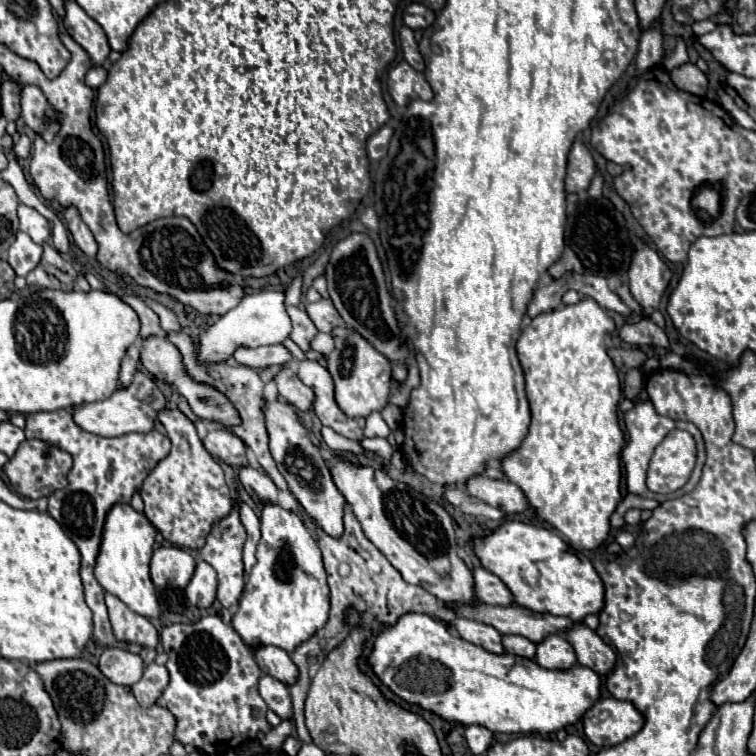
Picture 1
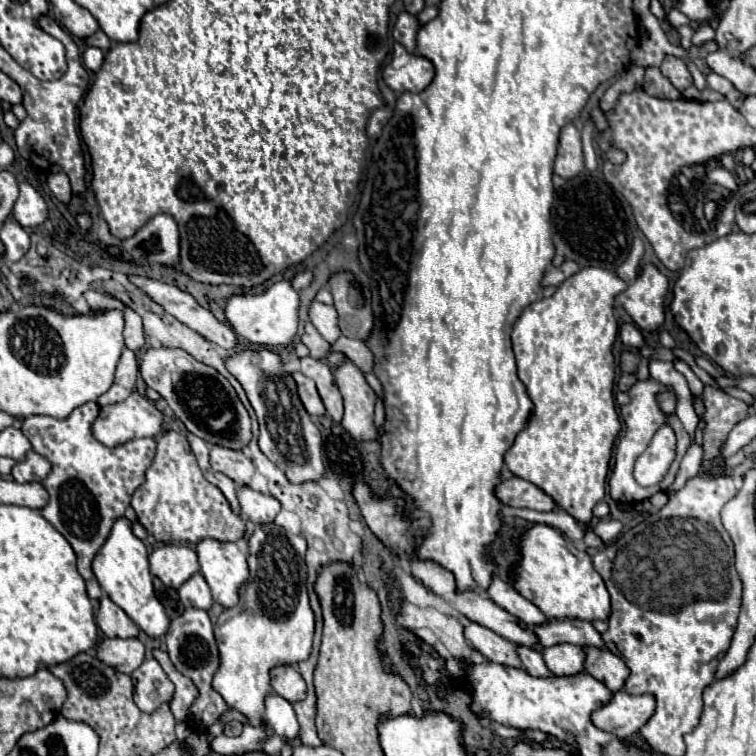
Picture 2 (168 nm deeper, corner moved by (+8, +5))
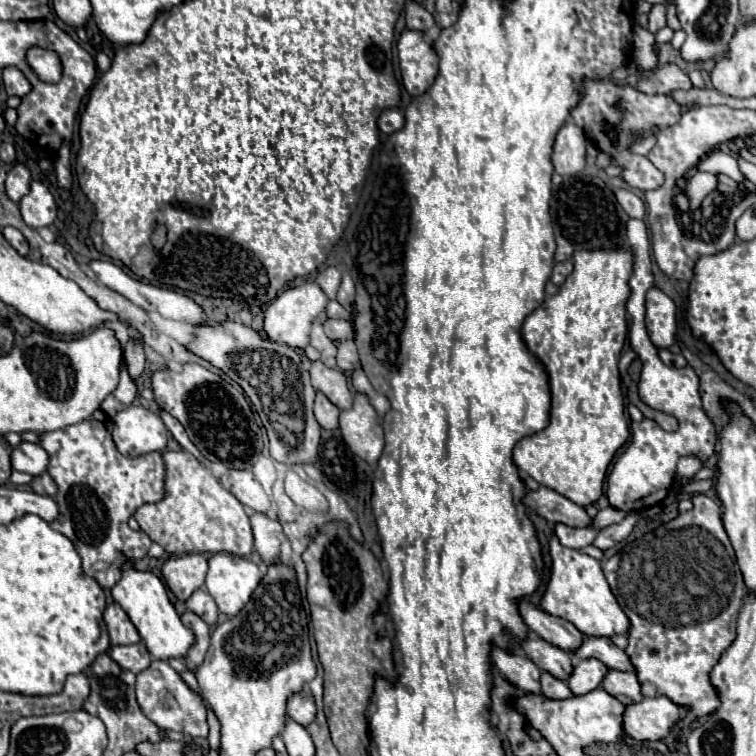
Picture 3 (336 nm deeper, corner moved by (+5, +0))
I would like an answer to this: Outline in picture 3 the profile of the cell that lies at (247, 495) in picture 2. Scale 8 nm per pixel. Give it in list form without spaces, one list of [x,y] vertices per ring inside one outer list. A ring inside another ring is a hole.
[[[251,515],[251,527],[255,535],[255,549],[265,561],[265,565],[275,565],[281,559],[281,543],[285,533],[279,521],[271,521],[267,515]]]

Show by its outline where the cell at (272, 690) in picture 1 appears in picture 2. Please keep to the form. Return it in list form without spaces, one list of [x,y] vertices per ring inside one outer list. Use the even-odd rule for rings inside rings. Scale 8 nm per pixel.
[[[270,692],[264,700],[264,720],[278,736],[288,738],[290,742],[298,736],[298,722],[292,704],[276,692]]]

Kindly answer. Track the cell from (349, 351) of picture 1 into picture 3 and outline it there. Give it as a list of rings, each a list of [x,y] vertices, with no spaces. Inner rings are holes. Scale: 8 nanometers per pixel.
[[[363,393],[355,395],[355,403],[349,411],[341,411],[339,427],[347,447],[355,455],[365,459],[369,465],[379,461],[385,445],[383,427],[379,425],[377,411],[369,405]]]

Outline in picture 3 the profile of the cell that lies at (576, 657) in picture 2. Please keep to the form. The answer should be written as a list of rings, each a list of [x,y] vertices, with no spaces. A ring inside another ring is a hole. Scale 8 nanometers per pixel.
[[[585,659],[575,665],[575,671],[569,677],[567,685],[573,691],[573,695],[585,695],[601,687],[601,681],[607,673],[609,673],[609,667],[605,667],[601,661]]]

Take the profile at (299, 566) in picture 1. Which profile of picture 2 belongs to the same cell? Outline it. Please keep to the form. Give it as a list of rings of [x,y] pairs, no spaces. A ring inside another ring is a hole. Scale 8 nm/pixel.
[[[260,524],[248,540],[250,576],[240,588],[244,600],[242,612],[226,608],[216,622],[216,640],[220,650],[220,668],[212,686],[238,712],[248,716],[248,724],[262,726],[264,698],[272,690],[268,670],[278,664],[306,660],[312,650],[314,612],[308,600],[306,540],[284,532],[276,524]]]

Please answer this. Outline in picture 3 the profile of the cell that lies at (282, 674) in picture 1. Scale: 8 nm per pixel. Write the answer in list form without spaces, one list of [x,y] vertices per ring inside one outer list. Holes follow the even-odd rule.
[[[303,691],[293,695],[293,699],[289,699],[287,703],[287,715],[297,721],[299,725],[307,727],[313,719],[315,719],[315,703],[311,695],[305,695]]]

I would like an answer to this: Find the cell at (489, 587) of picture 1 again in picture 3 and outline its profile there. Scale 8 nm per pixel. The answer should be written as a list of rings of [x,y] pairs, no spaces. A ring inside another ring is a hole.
[[[521,603],[519,611],[521,611],[523,621],[529,625],[529,629],[533,633],[537,633],[541,639],[545,639],[547,643],[551,643],[563,651],[569,651],[569,653],[573,653],[581,647],[583,633],[569,621],[565,621],[561,617],[553,617],[545,611],[539,611],[531,603]]]

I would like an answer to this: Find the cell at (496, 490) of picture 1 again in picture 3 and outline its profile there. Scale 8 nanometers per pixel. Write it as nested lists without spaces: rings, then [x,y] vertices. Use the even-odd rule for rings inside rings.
[[[541,487],[539,491],[529,491],[523,503],[553,523],[565,523],[571,527],[589,527],[593,523],[593,517],[589,517],[585,507],[579,507],[577,503],[547,487]]]

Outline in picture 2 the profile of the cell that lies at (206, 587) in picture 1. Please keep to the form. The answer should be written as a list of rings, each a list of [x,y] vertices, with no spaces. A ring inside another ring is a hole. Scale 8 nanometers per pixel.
[[[196,572],[194,576],[190,576],[180,588],[180,602],[186,608],[202,608],[202,610],[210,610],[212,606],[212,594],[210,594],[210,586],[206,584],[204,576],[200,572]]]

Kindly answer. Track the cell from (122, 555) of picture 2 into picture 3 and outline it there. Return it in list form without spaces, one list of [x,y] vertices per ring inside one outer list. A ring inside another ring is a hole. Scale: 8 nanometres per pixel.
[[[125,563],[123,577],[111,589],[111,595],[125,609],[125,613],[129,615],[129,619],[137,627],[137,631],[139,631],[139,635],[141,635],[143,643],[147,645],[147,651],[151,653],[153,659],[169,661],[175,657],[185,657],[187,651],[193,647],[193,643],[195,643],[193,631],[181,623],[175,607],[169,601],[165,585],[153,573],[141,573],[133,567],[133,563]]]

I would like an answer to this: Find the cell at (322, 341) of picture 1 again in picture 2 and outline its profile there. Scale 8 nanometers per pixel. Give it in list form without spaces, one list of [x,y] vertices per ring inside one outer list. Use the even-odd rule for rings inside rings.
[[[340,336],[334,344],[332,344],[332,352],[342,352],[348,354],[350,360],[354,360],[364,372],[374,372],[374,354],[368,348],[368,344],[364,340],[356,340],[356,338],[348,338],[348,336]]]

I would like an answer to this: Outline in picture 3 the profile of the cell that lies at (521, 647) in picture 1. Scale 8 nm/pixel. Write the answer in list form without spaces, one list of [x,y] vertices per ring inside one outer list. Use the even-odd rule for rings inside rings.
[[[549,673],[541,675],[541,687],[543,687],[543,697],[547,697],[547,699],[569,699],[569,697],[573,697],[567,683],[553,679]]]

